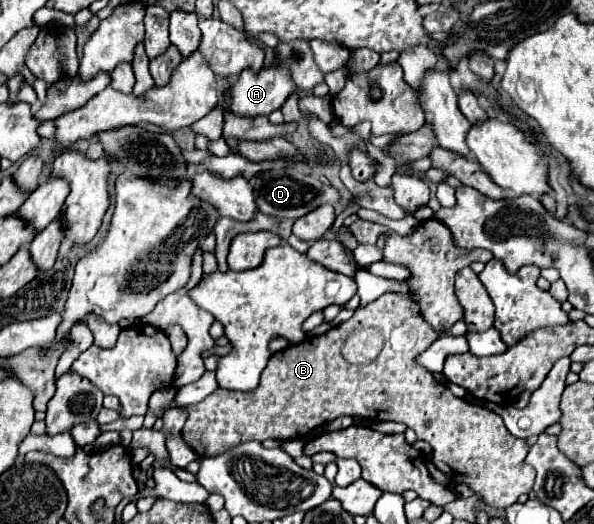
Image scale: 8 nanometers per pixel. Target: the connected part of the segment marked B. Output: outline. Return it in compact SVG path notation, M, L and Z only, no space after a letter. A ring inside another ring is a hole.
M386 293L372 301L370 305L364 305L362 309L354 311L354 317L348 321L332 327L328 333L318 335L318 337L308 337L308 341L302 341L298 345L290 345L284 351L278 351L270 357L266 369L262 371L260 385L254 391L226 391L226 389L216 389L210 397L200 401L198 405L188 405L188 419L182 427L182 439L188 447L192 447L200 457L216 455L222 453L238 443L244 441L266 441L266 439L278 439L278 441L290 441L304 437L312 429L330 423L338 417L362 417L368 419L370 409L372 409L372 419L378 419L382 415L382 421L400 421L406 423L410 429L416 431L418 439L430 443L432 447L432 461L434 465L448 475L450 481L464 483L468 485L476 495L484 497L484 501L492 507L510 507L512 503L518 501L520 495L526 495L532 491L534 485L534 467L528 465L524 459L530 451L530 445L524 439L516 439L510 435L510 431L504 427L502 417L492 413L486 407L480 405L470 405L464 399L454 397L442 383L434 379L434 375L424 369L422 365L416 363L416 357L426 351L436 339L442 335L464 335L466 333L466 323L460 319L450 327L450 331L434 331L432 325L428 325L422 315L418 305L414 301L396 295L396 293ZM364 327L378 327L384 345L382 353L378 355L376 361L372 361L372 379L368 375L366 365L352 365L348 363L342 355L342 343L344 339Z

